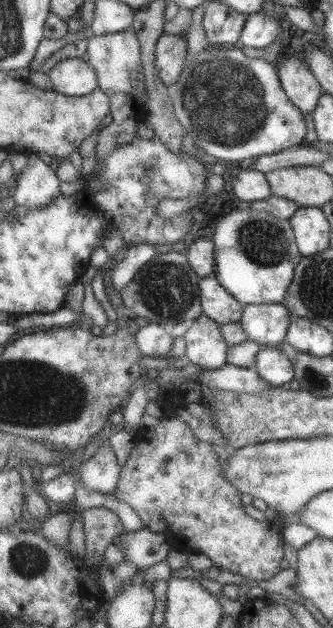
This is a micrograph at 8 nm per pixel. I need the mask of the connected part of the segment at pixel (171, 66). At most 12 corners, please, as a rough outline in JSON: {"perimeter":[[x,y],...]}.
{"perimeter":[[160,34],[158,79],[174,84],[185,65],[186,37]]}

